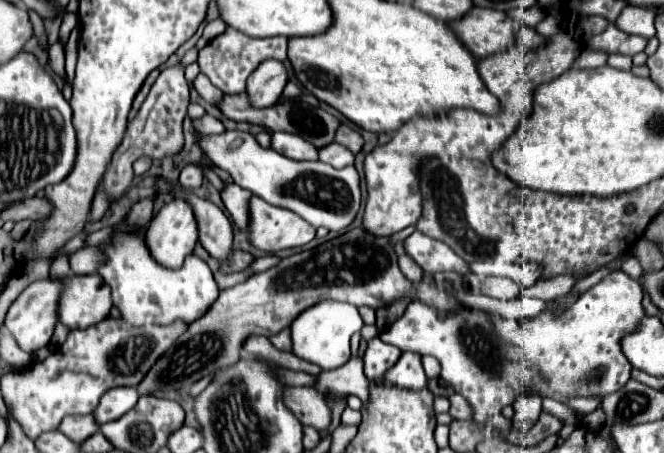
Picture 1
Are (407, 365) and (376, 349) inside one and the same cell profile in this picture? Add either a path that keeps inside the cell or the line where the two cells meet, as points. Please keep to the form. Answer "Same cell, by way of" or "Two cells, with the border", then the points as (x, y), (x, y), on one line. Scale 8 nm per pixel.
Two cells, with the border (377, 382), (385, 374), (385, 371), (388, 371), (395, 365), (402, 352)

